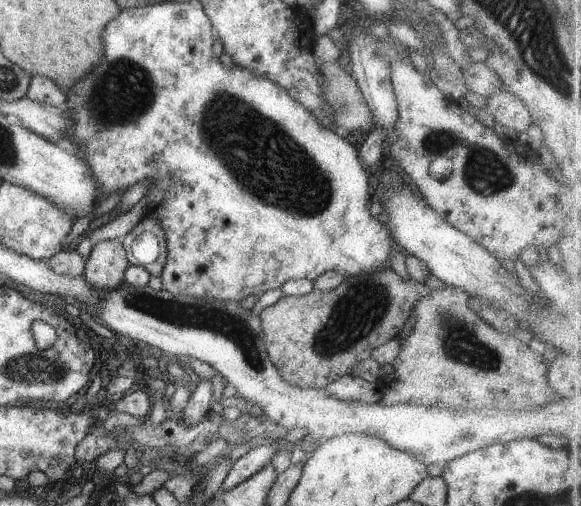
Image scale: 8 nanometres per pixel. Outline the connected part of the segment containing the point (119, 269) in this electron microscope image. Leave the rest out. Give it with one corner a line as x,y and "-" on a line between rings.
120,239
99,242
86,260
84,278
96,290
117,290
129,263

